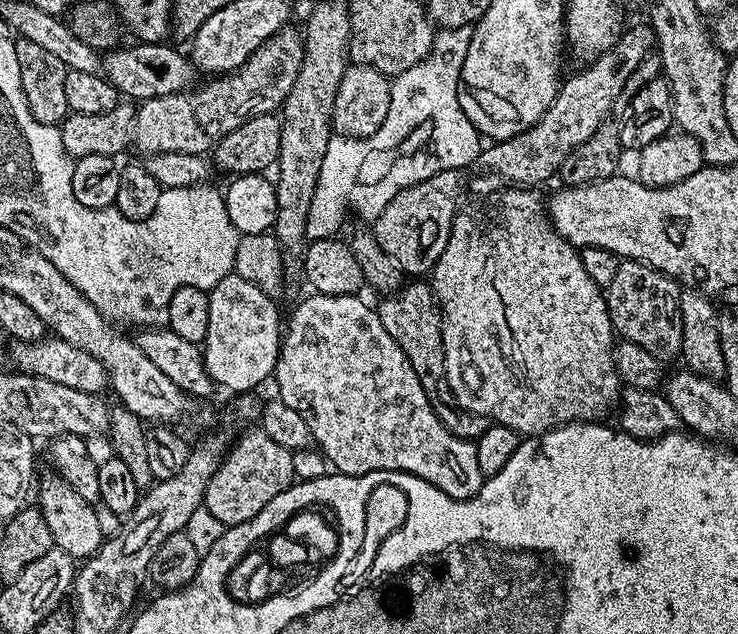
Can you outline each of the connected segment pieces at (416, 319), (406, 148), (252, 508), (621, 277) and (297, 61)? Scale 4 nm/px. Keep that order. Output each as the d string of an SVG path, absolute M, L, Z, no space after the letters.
M408 282L400 289L398 294L383 297L379 301L378 311L382 326L386 326L386 334L402 346L402 354L414 366L414 374L422 382L422 390L426 390L426 398L438 414L442 426L450 430L450 434L465 438L475 438L486 434L489 426L487 416L475 416L473 412L467 412L457 404L452 397L452 391L448 385L448 379L444 373L444 343L442 342L442 317L440 306L436 303L436 293L428 282Z
M386 116L382 126L364 139L333 135L320 167L305 226L306 240L331 239L350 208L367 222L374 222L394 195L417 184L412 170L412 152L408 120L392 120Z
M261 430L248 432L239 440L240 437L220 461L204 495L203 507L208 508L210 514L214 514L214 518L226 526L254 518L254 514L258 514L266 502L278 498L278 494L282 494L282 490L289 488L296 480L292 450L278 445Z
M621 259L614 282L606 289L608 313L613 329L621 332L624 340L642 346L661 362L677 359L682 346L682 314L680 313L680 294L682 288L673 277L667 276L657 268L651 268L642 260Z
M299 27L278 29L240 68L212 78L209 84L191 90L150 98L136 108L136 118L130 133L131 143L140 154L169 152L170 154L211 153L230 130L238 130L242 122L281 107L302 67L304 38Z

